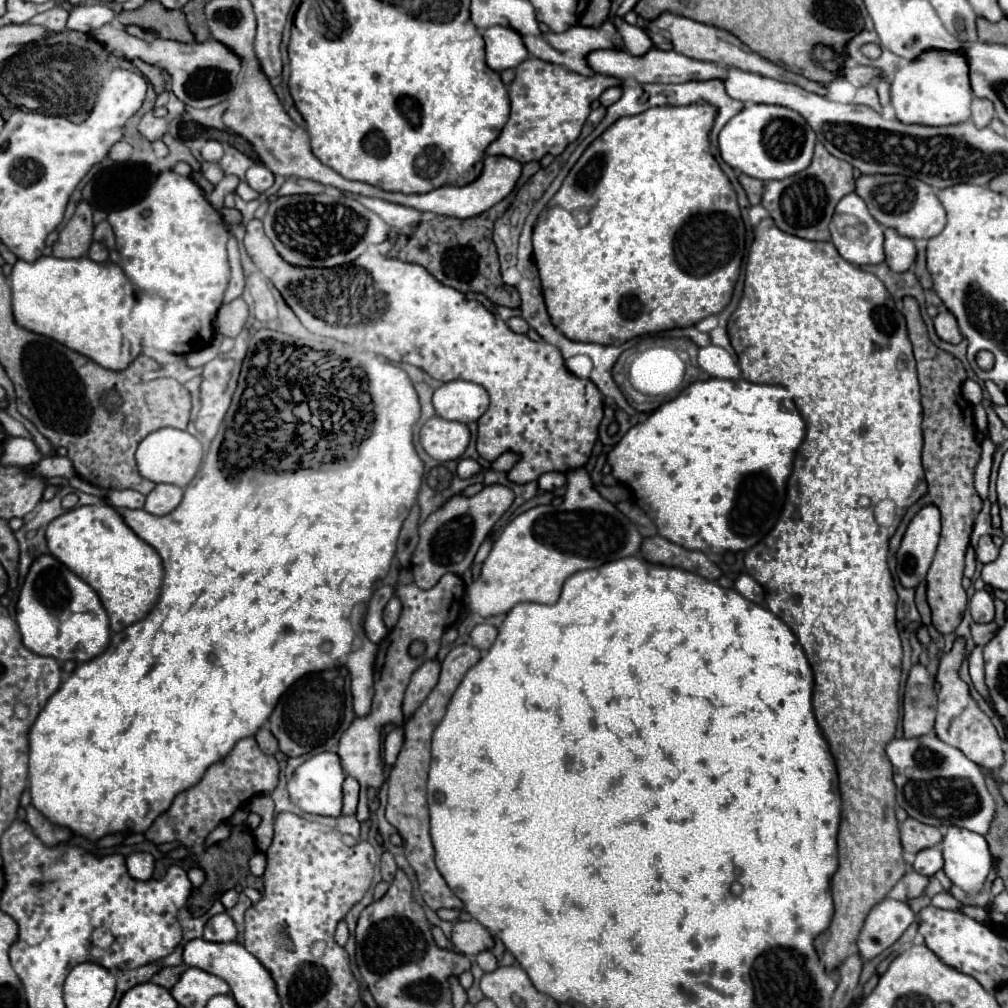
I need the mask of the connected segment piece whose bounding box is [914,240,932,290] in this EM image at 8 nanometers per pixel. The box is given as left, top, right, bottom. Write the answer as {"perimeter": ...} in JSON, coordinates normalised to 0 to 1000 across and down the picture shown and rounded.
{"perimeter":[[[909,238],[909,242],[911,242],[911,256],[909,256],[909,262],[907,262],[907,272],[909,272],[911,280],[915,282],[915,286],[923,288],[925,286],[925,276],[919,268],[919,240]]]}

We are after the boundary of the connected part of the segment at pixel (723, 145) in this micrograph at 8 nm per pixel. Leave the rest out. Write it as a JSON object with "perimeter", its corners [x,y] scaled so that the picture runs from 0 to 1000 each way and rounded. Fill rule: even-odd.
{"perimeter":[[[744,103],[738,105],[722,123],[714,129],[712,147],[716,159],[738,171],[740,175],[752,179],[776,179],[794,169],[798,169],[806,161],[806,151],[810,143],[810,133],[802,121],[784,107],[778,105],[760,105],[760,103]]]}

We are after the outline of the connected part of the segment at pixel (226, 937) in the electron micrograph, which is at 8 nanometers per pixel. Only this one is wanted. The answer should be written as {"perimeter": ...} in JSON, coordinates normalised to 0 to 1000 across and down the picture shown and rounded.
{"perimeter":[[[224,905],[210,909],[202,921],[202,933],[206,933],[206,935],[232,935],[234,933],[232,913]]]}

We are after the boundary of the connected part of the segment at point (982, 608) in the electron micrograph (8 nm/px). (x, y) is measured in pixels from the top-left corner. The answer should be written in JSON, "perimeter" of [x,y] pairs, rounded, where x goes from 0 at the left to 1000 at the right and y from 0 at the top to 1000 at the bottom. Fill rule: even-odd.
{"perimeter":[[[970,585],[964,591],[964,615],[972,619],[986,615],[986,597],[978,585]]]}

